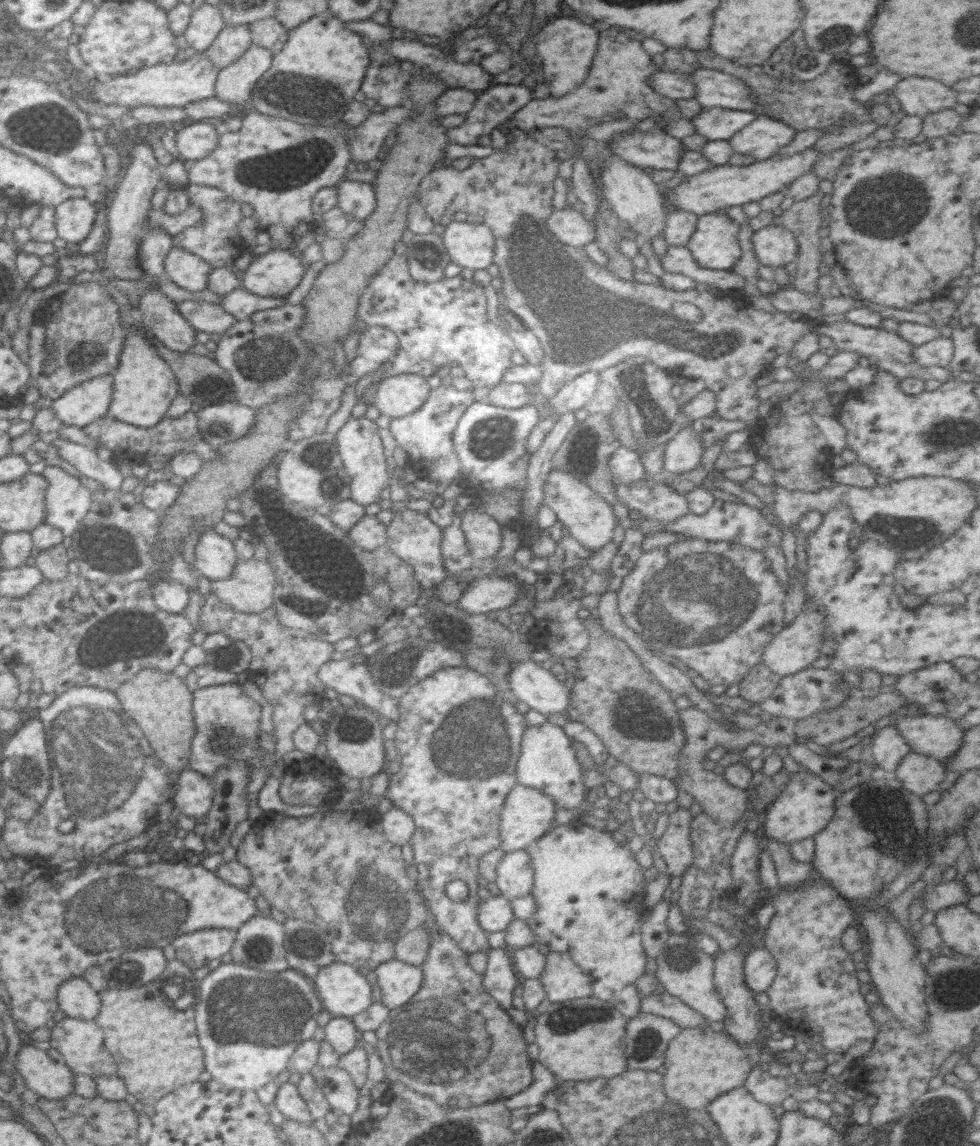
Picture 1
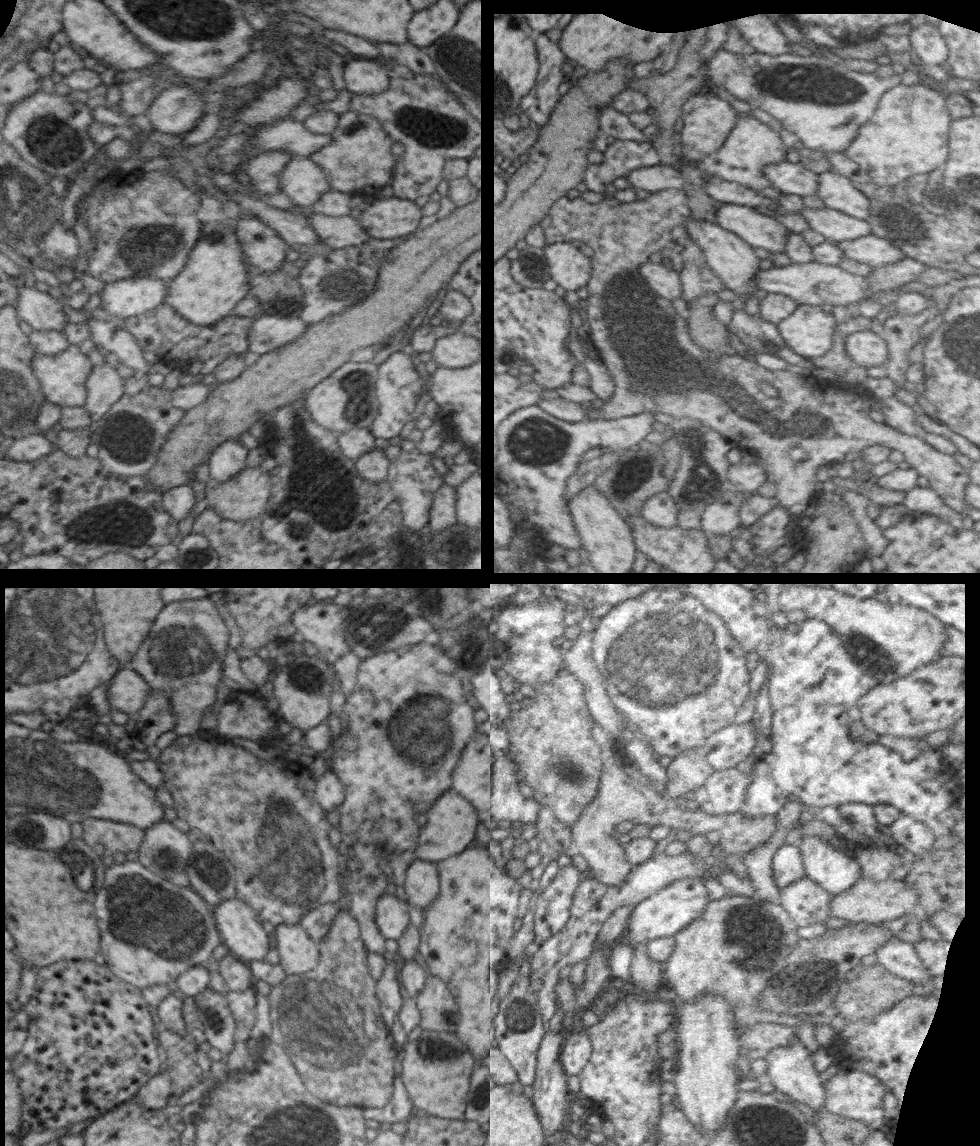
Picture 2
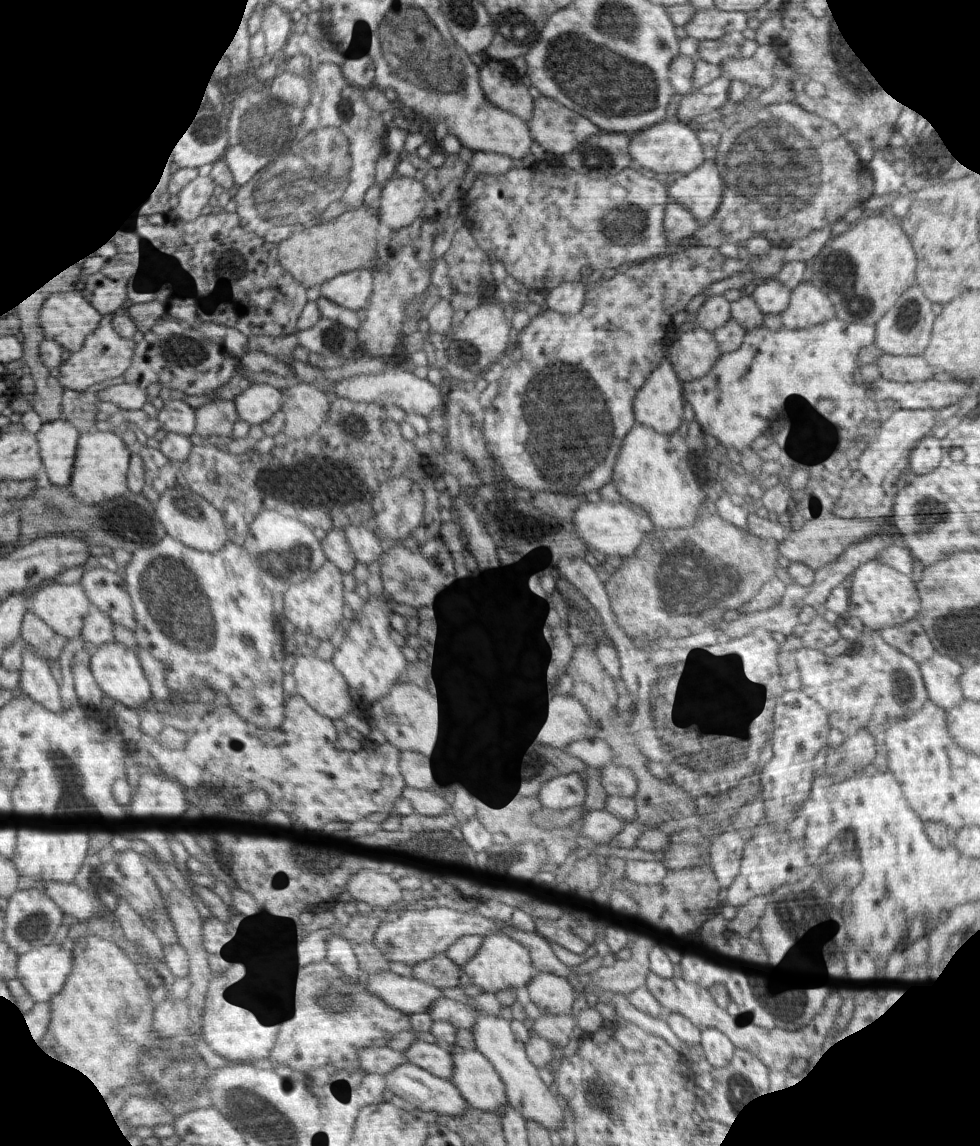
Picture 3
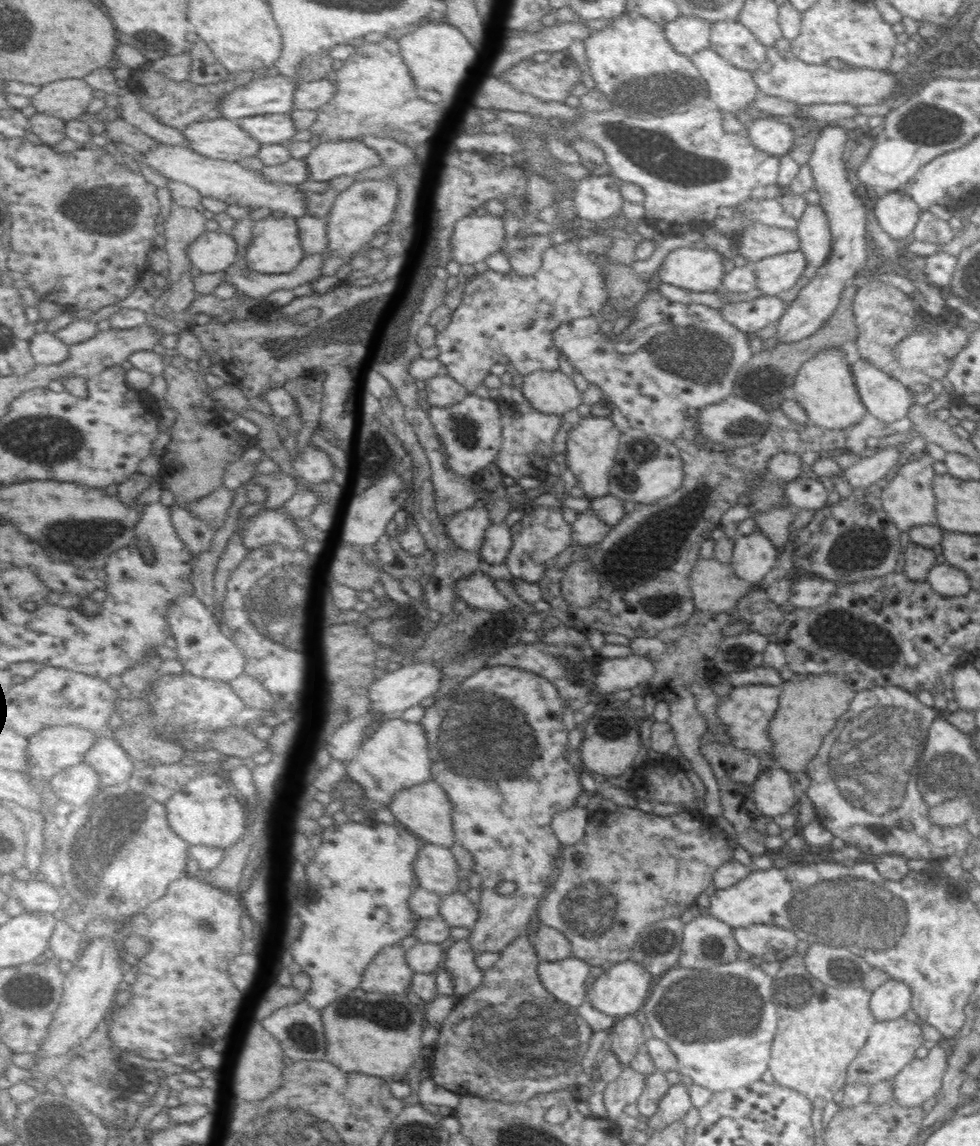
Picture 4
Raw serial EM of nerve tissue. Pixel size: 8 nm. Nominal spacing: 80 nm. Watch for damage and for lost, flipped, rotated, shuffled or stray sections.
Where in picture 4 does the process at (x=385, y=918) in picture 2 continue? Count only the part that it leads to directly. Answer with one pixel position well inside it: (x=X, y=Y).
(x=455, y=909)

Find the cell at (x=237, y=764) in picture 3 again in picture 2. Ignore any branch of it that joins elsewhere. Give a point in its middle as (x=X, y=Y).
(x=526, y=324)

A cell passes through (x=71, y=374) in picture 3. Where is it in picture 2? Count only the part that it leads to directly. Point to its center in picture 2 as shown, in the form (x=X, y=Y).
(x=105, y=388)

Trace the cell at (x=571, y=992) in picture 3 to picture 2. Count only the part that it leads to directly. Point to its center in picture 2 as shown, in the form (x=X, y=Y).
(x=865, y=348)

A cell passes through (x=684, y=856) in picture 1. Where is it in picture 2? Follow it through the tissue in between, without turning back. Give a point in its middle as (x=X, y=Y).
(x=551, y=915)

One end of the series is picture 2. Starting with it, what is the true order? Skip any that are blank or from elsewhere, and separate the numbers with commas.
2, 1, 4, 3

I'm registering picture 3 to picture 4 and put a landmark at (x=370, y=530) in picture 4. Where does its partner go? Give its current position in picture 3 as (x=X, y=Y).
(x=557, y=709)

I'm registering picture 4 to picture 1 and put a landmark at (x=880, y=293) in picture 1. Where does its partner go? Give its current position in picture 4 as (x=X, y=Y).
(x=111, y=296)

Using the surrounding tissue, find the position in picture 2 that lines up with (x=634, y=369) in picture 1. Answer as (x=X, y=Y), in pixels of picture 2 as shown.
(x=699, y=425)

